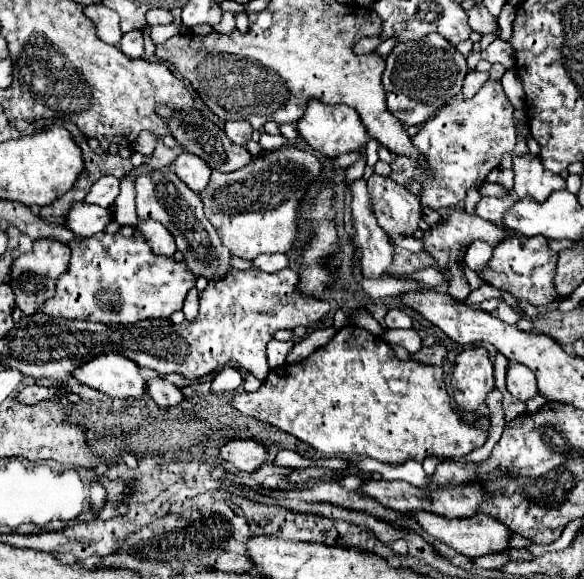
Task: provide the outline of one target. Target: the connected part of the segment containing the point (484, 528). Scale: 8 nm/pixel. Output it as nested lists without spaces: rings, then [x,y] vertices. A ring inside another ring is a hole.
[[[408,512],[404,514],[412,520],[416,520],[424,532],[428,532],[430,536],[434,536],[436,540],[452,546],[456,552],[464,554],[464,556],[484,556],[490,552],[504,552],[508,548],[508,538],[512,536],[512,532],[508,528],[502,528],[502,524],[498,524],[496,520],[490,520],[490,516],[472,516],[466,520],[450,520],[432,512]]]

